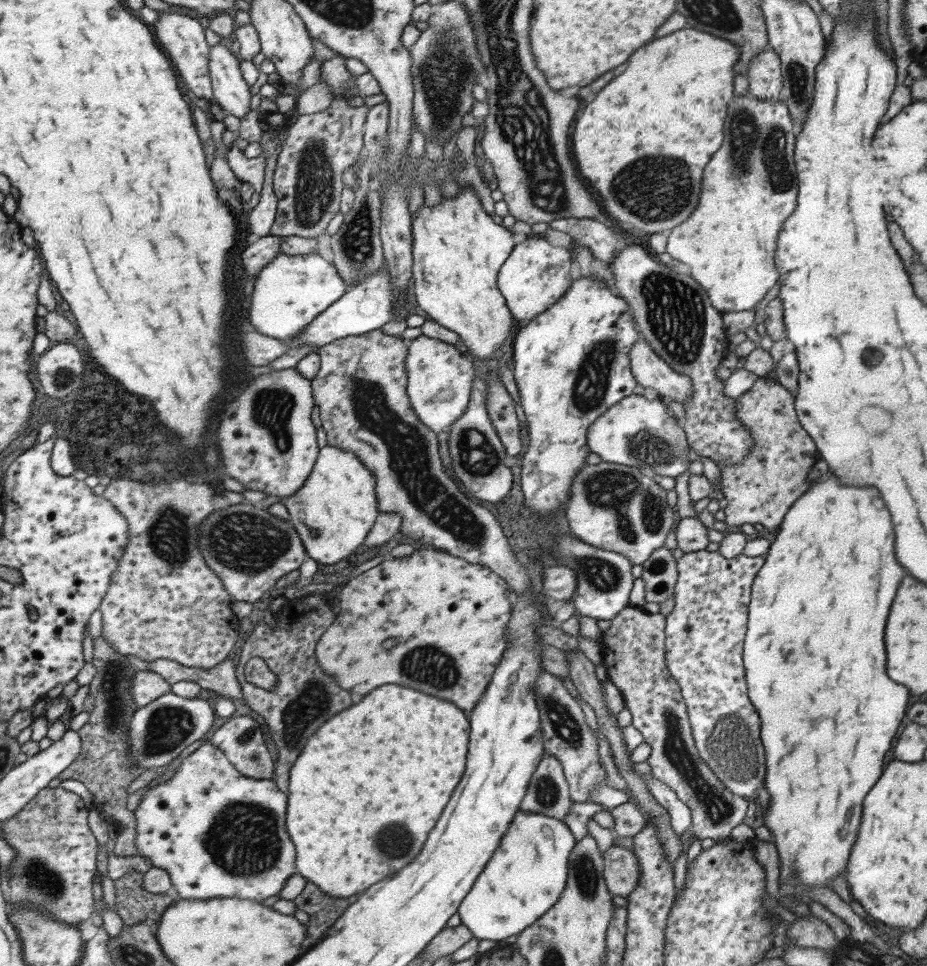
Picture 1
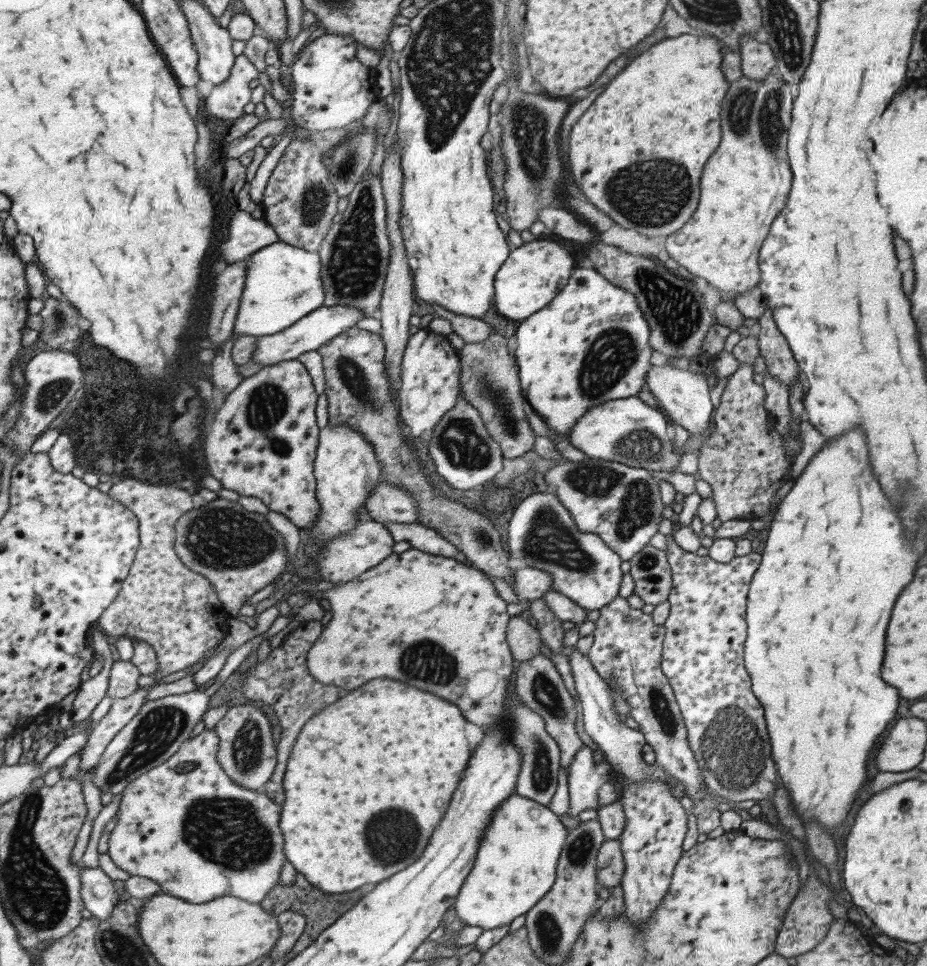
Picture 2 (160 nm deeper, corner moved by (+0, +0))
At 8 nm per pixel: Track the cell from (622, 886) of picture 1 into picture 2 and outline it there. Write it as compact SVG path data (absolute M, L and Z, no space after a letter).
M618 839L604 840L596 854L596 882L598 886L610 889L619 885L624 868Z

